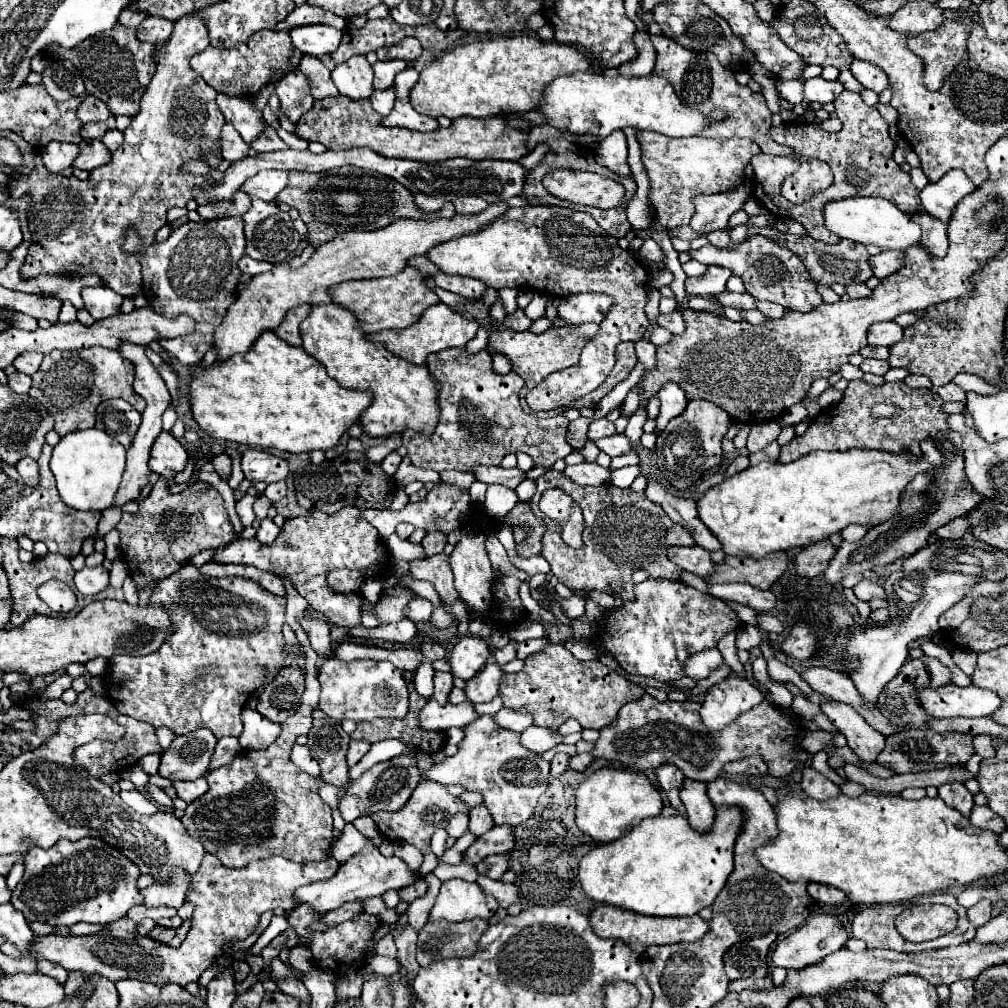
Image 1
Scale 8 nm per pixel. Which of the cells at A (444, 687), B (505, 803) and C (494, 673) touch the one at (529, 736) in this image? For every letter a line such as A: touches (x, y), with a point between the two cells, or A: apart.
A: apart
B: touches (527, 748)
C: apart

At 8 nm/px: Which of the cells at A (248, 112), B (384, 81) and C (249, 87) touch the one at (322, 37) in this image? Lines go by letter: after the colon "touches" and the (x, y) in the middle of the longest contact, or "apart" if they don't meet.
A: apart
B: apart
C: touches (291, 40)

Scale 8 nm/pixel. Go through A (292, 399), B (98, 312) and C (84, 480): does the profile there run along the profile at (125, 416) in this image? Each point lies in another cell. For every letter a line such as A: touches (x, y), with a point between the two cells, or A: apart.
A: apart
B: apart
C: touches (112, 436)

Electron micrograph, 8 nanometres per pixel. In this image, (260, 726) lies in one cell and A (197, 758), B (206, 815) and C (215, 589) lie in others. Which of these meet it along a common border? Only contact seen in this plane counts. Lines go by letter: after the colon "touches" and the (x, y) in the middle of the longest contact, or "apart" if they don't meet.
A: apart
B: touches (269, 745)
C: touches (241, 721)

